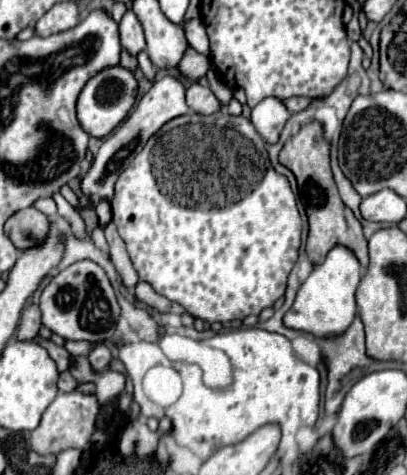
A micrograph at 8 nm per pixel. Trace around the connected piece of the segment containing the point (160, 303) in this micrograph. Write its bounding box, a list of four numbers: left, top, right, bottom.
[135,282,183,314]

